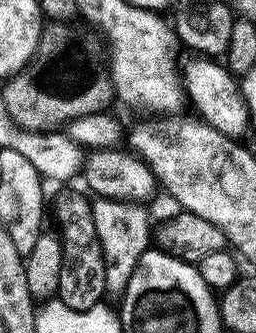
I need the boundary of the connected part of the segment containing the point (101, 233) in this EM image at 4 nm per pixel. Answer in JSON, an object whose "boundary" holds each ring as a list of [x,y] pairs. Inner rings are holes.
{"boundary":[[[95,197],[90,216],[94,221],[93,237],[98,239],[98,247],[104,252],[106,261],[106,288],[111,295],[120,296],[126,290],[132,272],[136,272],[138,262],[146,250],[151,249],[150,214],[141,202],[121,202],[116,198]]]}

